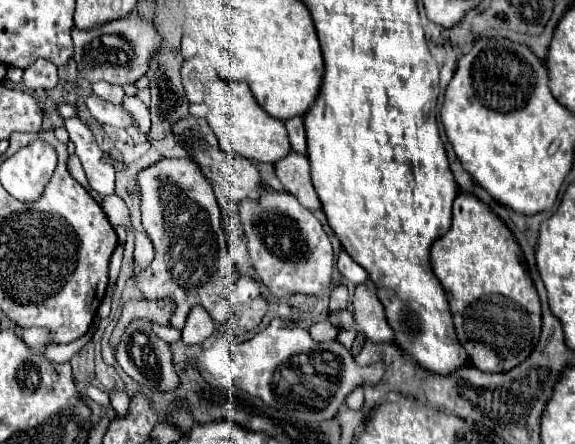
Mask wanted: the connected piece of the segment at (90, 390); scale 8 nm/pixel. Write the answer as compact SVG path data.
M91 385L87 387L86 395L88 395L92 401L96 401L98 405L102 405L102 407L110 407L110 395L108 395L104 389L99 389Z

